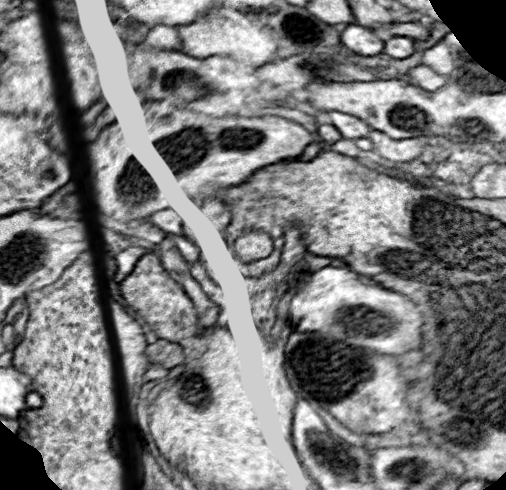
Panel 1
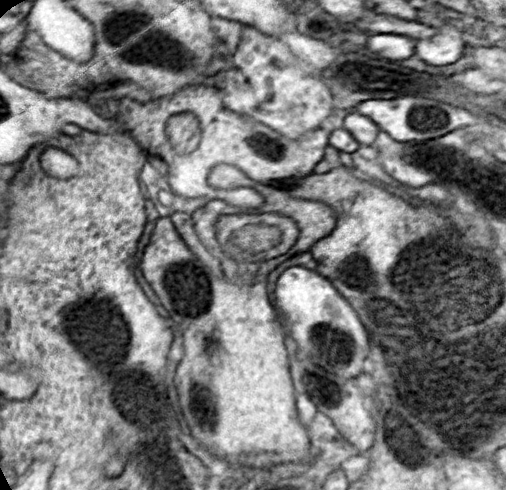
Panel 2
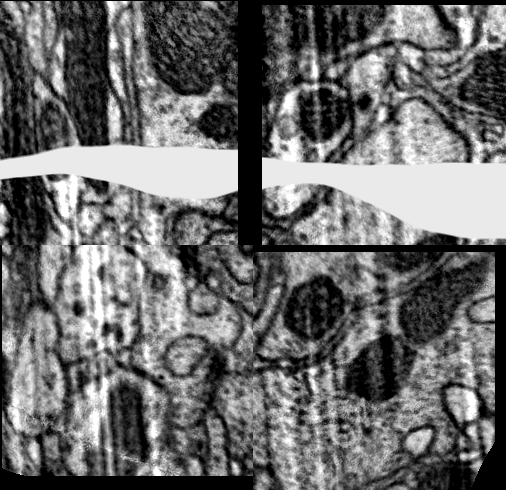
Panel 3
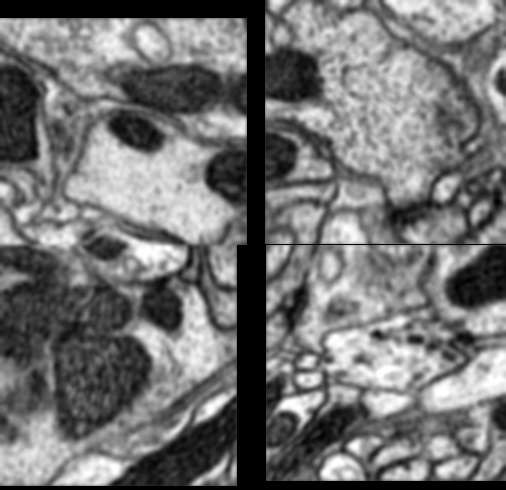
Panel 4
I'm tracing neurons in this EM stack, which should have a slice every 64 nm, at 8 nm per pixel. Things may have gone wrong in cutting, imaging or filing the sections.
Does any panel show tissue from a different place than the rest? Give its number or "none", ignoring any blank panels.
none

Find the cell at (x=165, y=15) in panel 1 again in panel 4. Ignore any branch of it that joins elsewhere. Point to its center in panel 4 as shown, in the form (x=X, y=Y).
(x=496, y=374)

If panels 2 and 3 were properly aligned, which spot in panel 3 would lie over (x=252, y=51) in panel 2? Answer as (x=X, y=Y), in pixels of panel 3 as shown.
(x=81, y=339)

